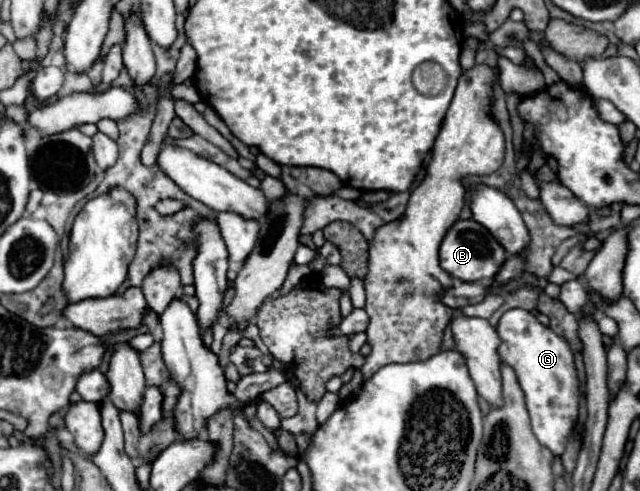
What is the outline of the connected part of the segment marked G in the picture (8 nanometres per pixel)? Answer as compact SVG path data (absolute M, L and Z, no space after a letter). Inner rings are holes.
M520 308L508 310L500 318L496 332L502 340L498 346L498 354L506 364L514 368L518 384L524 392L534 436L554 456L562 456L566 450L566 442L576 426L582 398L570 344L562 336L554 334L548 326L542 326L534 314Z

